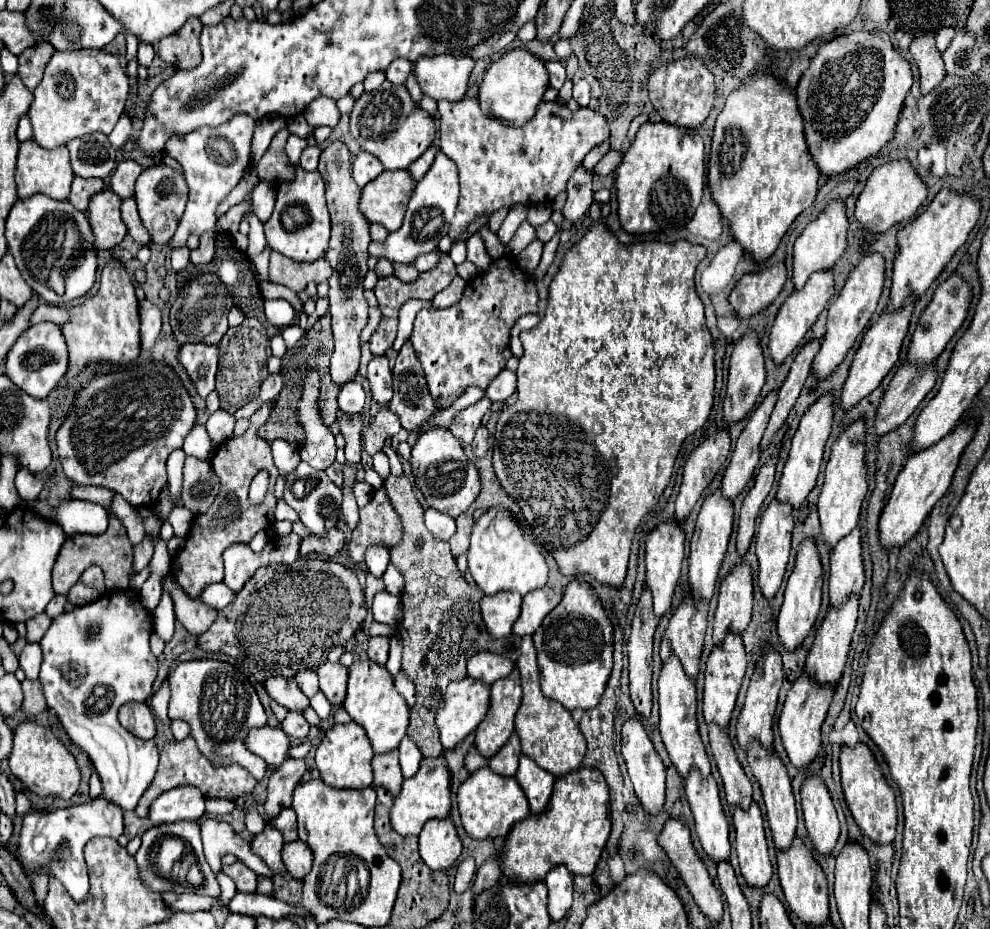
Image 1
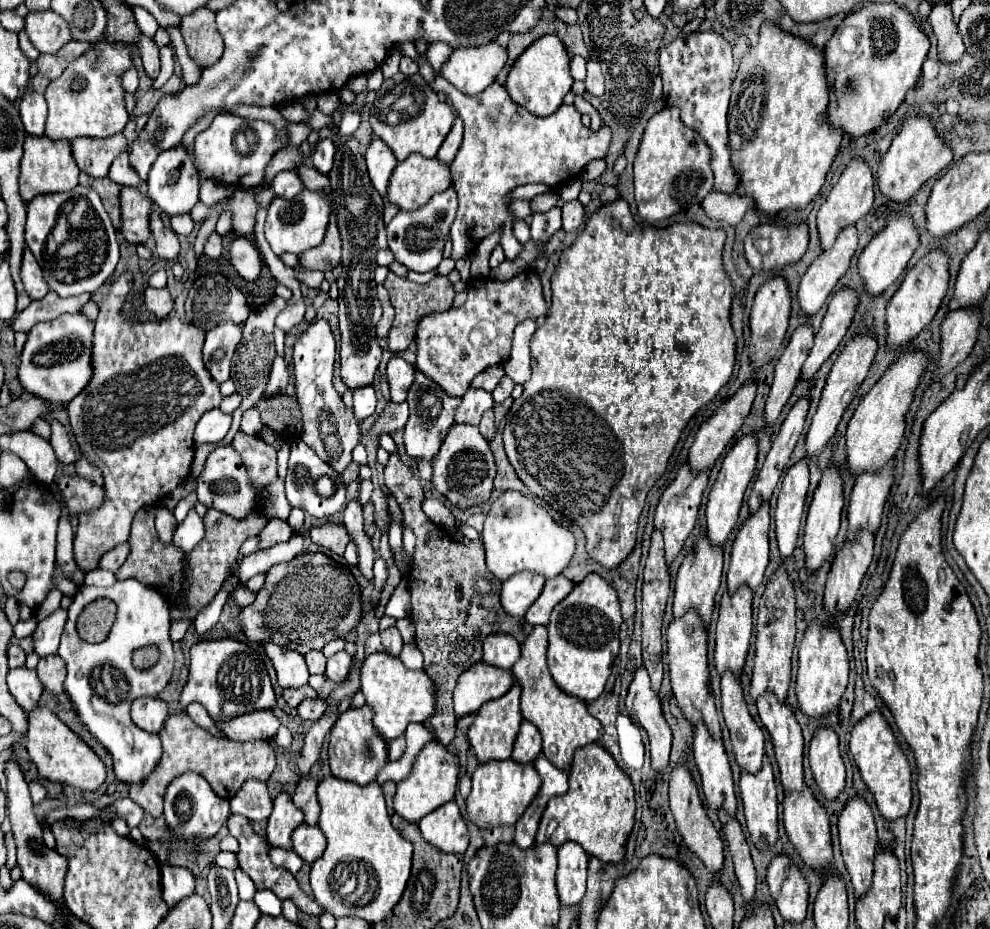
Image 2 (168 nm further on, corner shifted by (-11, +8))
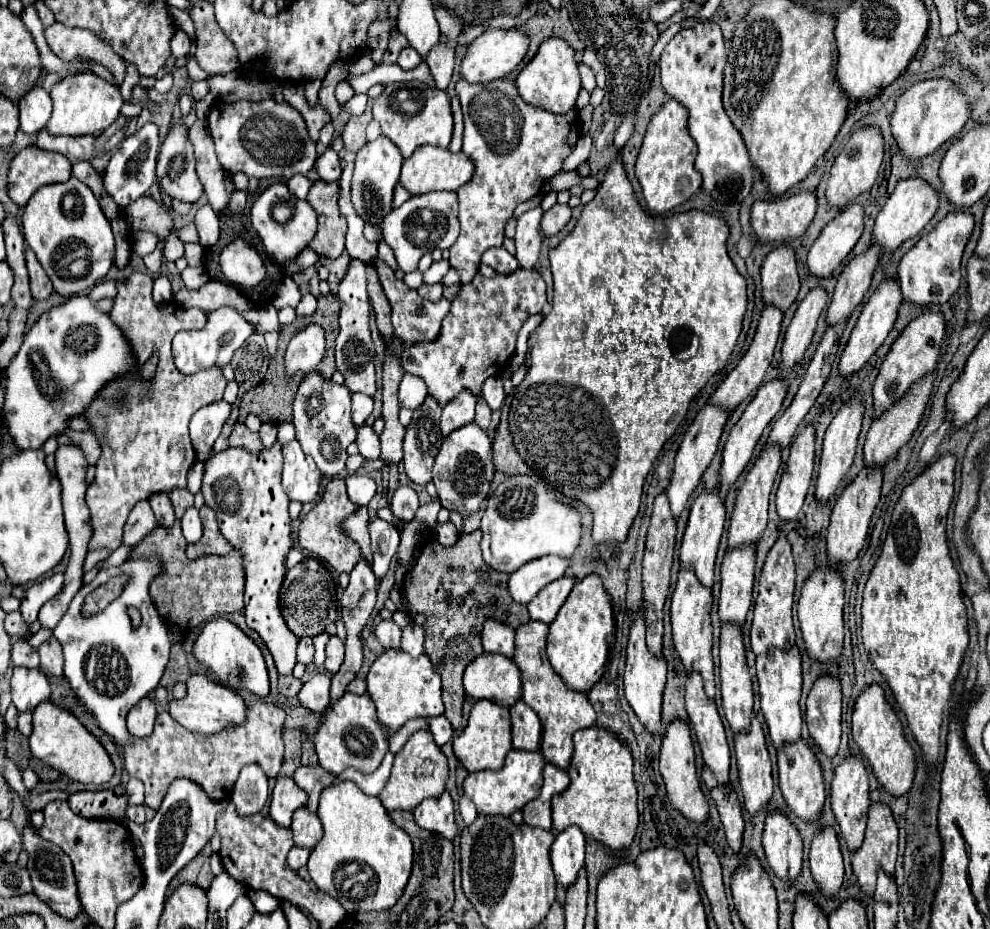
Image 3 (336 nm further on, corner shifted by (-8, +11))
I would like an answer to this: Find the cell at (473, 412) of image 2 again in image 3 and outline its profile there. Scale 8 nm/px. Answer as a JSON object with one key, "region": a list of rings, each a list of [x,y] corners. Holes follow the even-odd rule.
{"region":[[[463,389],[457,397],[453,397],[445,407],[441,415],[441,433],[449,435],[451,431],[471,423],[475,419],[475,405],[477,405],[477,395],[471,393],[469,389]]]}

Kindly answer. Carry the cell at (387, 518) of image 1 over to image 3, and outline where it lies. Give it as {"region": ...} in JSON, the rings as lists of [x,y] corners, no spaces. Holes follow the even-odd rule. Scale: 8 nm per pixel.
{"region":[[[359,507],[343,525],[343,531],[357,541],[357,545],[361,547],[363,557],[367,557],[367,561],[371,563],[371,543],[369,543],[369,513],[367,507]]]}

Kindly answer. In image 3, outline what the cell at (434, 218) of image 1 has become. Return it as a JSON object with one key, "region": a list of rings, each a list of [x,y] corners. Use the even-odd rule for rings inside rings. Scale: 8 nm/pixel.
{"region":[[[433,191],[421,199],[409,199],[399,209],[391,211],[383,223],[383,239],[393,249],[399,269],[409,273],[417,269],[419,259],[433,249],[449,249],[459,235],[457,221],[457,197],[453,191]]]}

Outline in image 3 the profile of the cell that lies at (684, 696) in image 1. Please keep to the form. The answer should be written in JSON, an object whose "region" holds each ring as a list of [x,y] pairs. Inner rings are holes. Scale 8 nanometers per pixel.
{"region":[[[691,569],[679,571],[679,581],[671,597],[671,629],[673,629],[673,647],[683,663],[687,675],[697,671],[703,677],[703,687],[707,697],[715,699],[715,675],[713,675],[713,657],[711,657],[711,589],[699,585],[695,573]]]}

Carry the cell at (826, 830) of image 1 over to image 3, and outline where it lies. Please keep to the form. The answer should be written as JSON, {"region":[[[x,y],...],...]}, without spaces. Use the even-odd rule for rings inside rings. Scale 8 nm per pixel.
{"region":[[[819,677],[807,697],[805,721],[819,751],[833,759],[841,741],[841,683],[839,677]]]}

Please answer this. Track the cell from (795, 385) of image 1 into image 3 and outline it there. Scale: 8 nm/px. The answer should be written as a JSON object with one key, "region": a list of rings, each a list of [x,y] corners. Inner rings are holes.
{"region":[[[869,249],[843,267],[827,309],[827,325],[839,325],[851,317],[853,309],[863,301],[869,289],[877,259],[879,253],[875,253],[875,249]]]}

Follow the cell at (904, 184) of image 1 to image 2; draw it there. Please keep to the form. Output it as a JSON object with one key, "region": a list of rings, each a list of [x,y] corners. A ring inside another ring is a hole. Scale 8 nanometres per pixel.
{"region":[[[916,114],[904,120],[900,132],[894,136],[888,152],[884,154],[880,168],[878,168],[878,184],[884,196],[902,202],[908,200],[914,192],[920,190],[920,186],[932,178],[938,176],[946,166],[952,162],[952,148],[950,144],[936,132],[934,122],[926,114]]]}

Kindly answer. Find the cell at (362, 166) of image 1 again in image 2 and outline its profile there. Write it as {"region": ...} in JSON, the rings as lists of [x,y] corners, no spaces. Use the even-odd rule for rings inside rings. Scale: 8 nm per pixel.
{"region":[[[376,138],[368,146],[364,158],[366,158],[366,168],[368,168],[368,176],[370,176],[372,186],[378,190],[378,194],[382,194],[382,198],[386,198],[390,176],[398,164],[398,160],[394,158],[394,152],[386,146],[386,142]]]}

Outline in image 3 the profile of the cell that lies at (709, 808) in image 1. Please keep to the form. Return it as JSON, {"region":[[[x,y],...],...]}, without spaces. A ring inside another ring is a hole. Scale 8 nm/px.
{"region":[[[699,673],[687,677],[687,695],[685,695],[687,713],[691,727],[697,735],[705,767],[715,775],[721,785],[729,781],[729,745],[725,739],[725,727],[719,719],[717,707],[707,699]]]}

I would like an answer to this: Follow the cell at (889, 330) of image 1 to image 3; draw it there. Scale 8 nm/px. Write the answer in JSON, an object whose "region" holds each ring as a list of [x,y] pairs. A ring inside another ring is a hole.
{"region":[[[965,211],[949,213],[929,235],[921,237],[915,243],[915,247],[905,253],[897,269],[897,279],[905,301],[925,307],[935,303],[947,303],[951,299],[951,295],[959,289],[961,255],[971,231],[973,231],[973,217],[969,213]]]}

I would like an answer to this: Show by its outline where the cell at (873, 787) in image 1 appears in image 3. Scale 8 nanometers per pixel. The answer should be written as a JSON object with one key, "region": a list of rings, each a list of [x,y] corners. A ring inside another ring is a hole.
{"region":[[[879,685],[867,687],[857,697],[853,717],[851,717],[851,729],[853,729],[853,741],[861,749],[863,759],[871,765],[873,775],[885,787],[885,791],[891,797],[907,795],[911,789],[913,777],[915,777],[915,755],[903,735],[903,727],[901,727],[895,711],[885,701],[883,689]]]}

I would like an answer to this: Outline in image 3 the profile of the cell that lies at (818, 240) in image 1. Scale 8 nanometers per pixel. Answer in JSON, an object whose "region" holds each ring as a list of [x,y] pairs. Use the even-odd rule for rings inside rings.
{"region":[[[865,127],[865,129],[857,131],[857,133],[853,133],[849,143],[845,145],[845,149],[835,159],[829,181],[827,181],[825,197],[827,197],[829,207],[841,211],[849,203],[853,203],[855,197],[867,193],[873,187],[875,179],[877,179],[877,171],[879,171],[881,161],[883,161],[883,137],[881,137],[879,129]]]}

